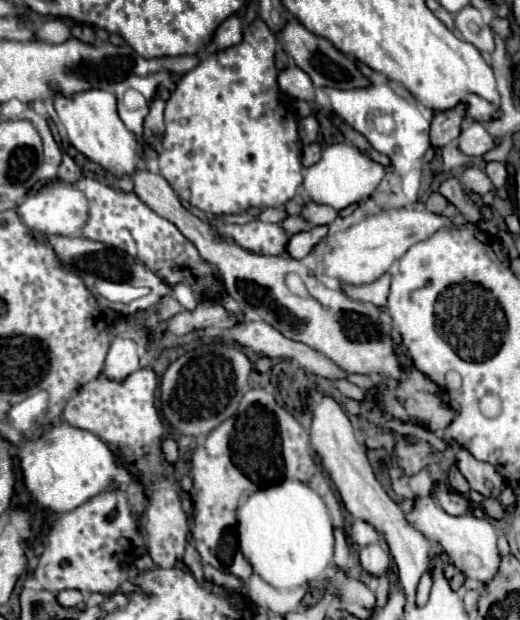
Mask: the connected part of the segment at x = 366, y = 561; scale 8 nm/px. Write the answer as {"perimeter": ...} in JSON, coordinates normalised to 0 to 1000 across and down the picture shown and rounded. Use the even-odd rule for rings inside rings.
{"perimeter":[[[710,877],[710,881],[694,884],[690,906],[694,906],[694,916],[721,932],[729,932],[752,919],[752,894],[737,877]]]}

